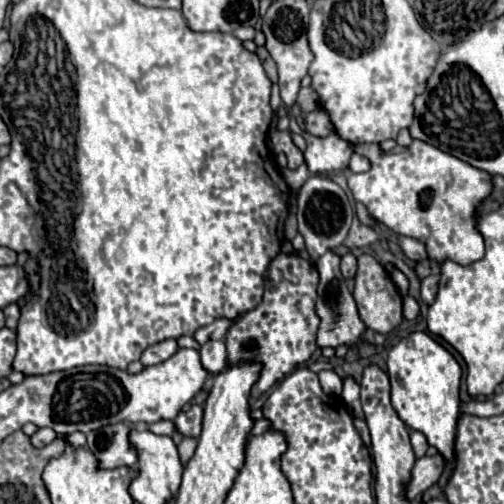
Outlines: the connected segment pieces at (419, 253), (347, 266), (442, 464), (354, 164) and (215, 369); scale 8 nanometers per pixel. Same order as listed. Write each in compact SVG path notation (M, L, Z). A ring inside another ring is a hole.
M400 236L400 248L402 248L402 252L406 254L406 258L410 258L410 260L424 260L426 258L426 252L424 252L424 246L418 242L418 240L412 240L412 238L404 238L404 236Z
M352 252L344 254L342 256L342 262L340 262L340 270L344 274L344 278L352 278L356 274L356 256Z
M442 454L418 458L412 468L412 480L406 488L408 500L414 500L418 494L422 494L430 486L434 486L438 482L438 478L442 476L444 468L446 468L446 460L442 460Z
M352 154L348 168L350 168L352 172L368 172L368 170L370 170L370 160L366 160L366 158L360 156L360 154Z
M222 340L218 342L206 342L200 348L200 360L202 366L206 368L208 374L216 376L218 372L222 372L222 368L226 368L226 346Z

